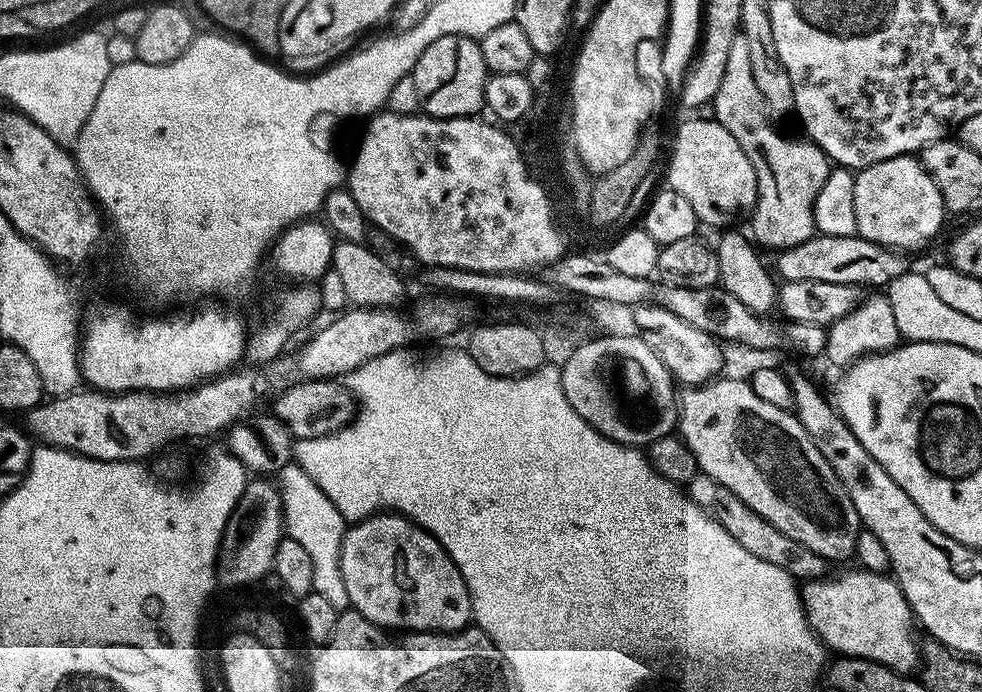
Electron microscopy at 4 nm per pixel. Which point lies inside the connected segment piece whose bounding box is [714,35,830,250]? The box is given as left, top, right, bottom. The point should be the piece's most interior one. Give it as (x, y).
(790, 172)

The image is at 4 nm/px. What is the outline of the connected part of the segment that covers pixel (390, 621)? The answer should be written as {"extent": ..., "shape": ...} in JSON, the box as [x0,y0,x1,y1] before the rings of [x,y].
{"extent":[340,512,473,632],"shape":[[[378,512],[345,531],[340,551],[348,603],[385,630],[460,632],[473,623],[466,582],[444,547],[425,528],[394,512]]]}

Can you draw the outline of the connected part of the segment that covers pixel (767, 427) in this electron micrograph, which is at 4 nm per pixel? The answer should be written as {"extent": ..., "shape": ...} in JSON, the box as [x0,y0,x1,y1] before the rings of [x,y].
{"extent":[678,378,862,562],"shape":[[[717,378],[708,381],[707,384],[685,387],[678,400],[678,435],[695,454],[697,469],[705,472],[710,478],[714,478],[714,482],[722,482],[722,486],[726,486],[726,490],[730,490],[730,494],[738,494],[738,498],[742,498],[742,502],[746,502],[746,506],[750,506],[750,510],[754,510],[754,514],[762,514],[762,518],[766,518],[766,522],[770,522],[770,526],[782,530],[782,534],[786,534],[786,538],[794,538],[794,542],[802,542],[802,546],[806,546],[806,550],[814,550],[814,554],[821,556],[825,562],[844,560],[847,556],[849,559],[856,551],[856,539],[862,531],[858,510],[854,510],[854,502],[850,502],[850,494],[846,494],[842,482],[838,482],[838,474],[834,474],[834,470],[830,470],[830,462],[826,462],[826,458],[822,458],[822,450],[818,450],[818,446],[814,446],[814,442],[810,442],[810,434],[806,434],[799,416],[786,410],[778,410],[778,406],[770,406],[770,402],[762,402],[762,398],[758,398],[758,394],[754,394],[751,383],[747,379],[724,379]]]}

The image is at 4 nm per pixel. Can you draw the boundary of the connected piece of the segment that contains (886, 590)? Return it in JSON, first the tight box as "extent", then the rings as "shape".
{"extent":[800,566,922,674],"shape":[[[859,566],[853,569],[837,576],[825,574],[800,588],[808,625],[825,649],[833,648],[841,657],[856,656],[901,674],[915,673],[922,664],[922,644],[916,641],[918,621],[899,584],[883,572],[868,572]]]}

